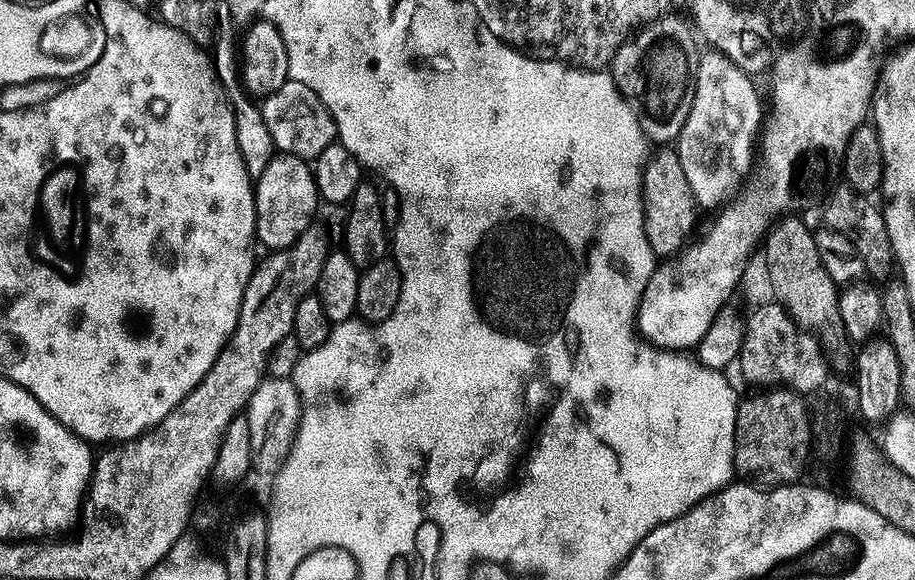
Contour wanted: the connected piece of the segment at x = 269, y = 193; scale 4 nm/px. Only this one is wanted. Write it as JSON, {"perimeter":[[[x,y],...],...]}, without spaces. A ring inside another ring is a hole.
{"perimeter":[[[273,155],[266,170],[255,183],[256,193],[256,240],[264,243],[268,250],[291,248],[292,243],[313,227],[316,204],[321,203],[320,192],[316,189],[316,179],[312,164],[297,156]]]}

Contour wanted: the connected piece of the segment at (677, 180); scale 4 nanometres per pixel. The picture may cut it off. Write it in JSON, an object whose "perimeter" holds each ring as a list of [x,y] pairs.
{"perimeter":[[[660,150],[651,157],[644,177],[644,233],[657,258],[672,258],[685,247],[696,224],[698,205],[686,182],[682,162],[674,150]]]}

